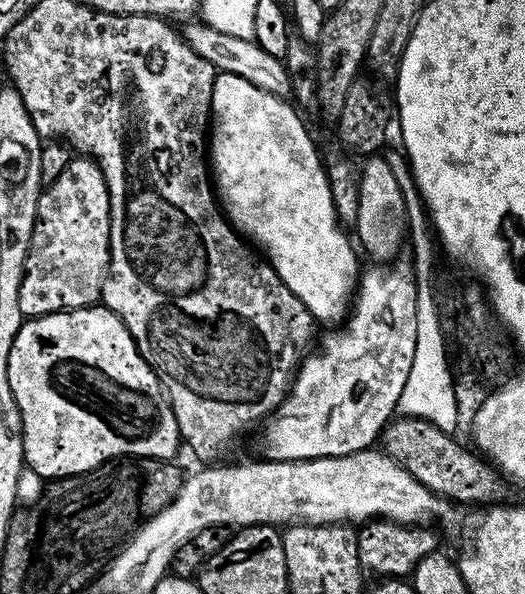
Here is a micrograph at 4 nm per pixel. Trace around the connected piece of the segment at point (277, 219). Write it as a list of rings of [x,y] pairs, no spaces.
[[[217,71],[214,90],[212,91],[212,107],[210,109],[210,160],[212,163],[210,176],[214,181],[214,191],[219,203],[222,205],[227,219],[230,221],[232,227],[236,229],[237,233],[243,234],[245,237],[253,236],[268,251],[269,257],[267,256],[267,259],[270,261],[274,271],[277,272],[278,278],[308,307],[308,313],[312,315],[313,321],[320,323],[321,320],[324,324],[332,324],[328,326],[336,326],[349,315],[350,305],[353,303],[354,293],[358,288],[358,271],[356,272],[357,249],[354,247],[354,244],[354,249],[352,249],[352,244],[348,241],[347,234],[344,233],[347,231],[342,227],[340,221],[336,219],[336,207],[330,194],[328,174],[325,165],[322,163],[322,156],[316,153],[316,144],[312,141],[311,134],[304,129],[303,122],[300,121],[299,114],[301,115],[301,113],[295,107],[292,109],[287,104],[288,102],[287,99],[278,97],[272,92],[260,89],[244,77],[235,76],[234,73]]]

